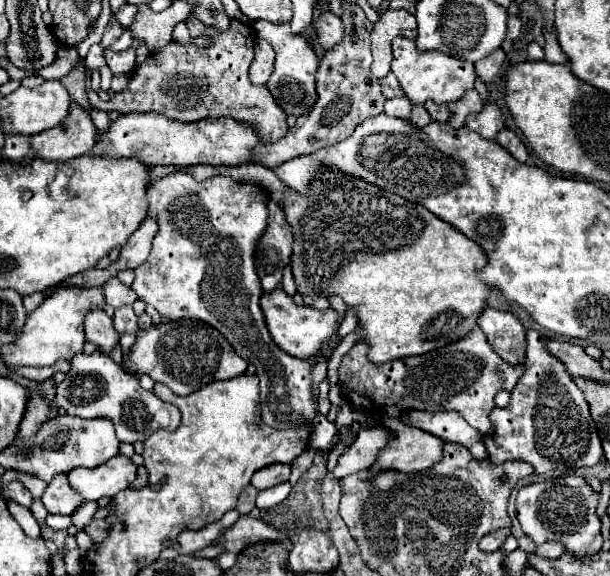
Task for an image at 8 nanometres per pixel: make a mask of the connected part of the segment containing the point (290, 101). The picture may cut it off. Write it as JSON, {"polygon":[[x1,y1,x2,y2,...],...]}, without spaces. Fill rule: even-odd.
{"polygon":[[258,20,254,23,254,31,258,37,272,43,276,51,276,67,266,83,276,103,286,111,286,115,296,115,296,117,306,115,312,109,312,103,316,103,316,81,314,81,318,69,316,49,300,33,292,35,288,23,274,25,266,20]]}

